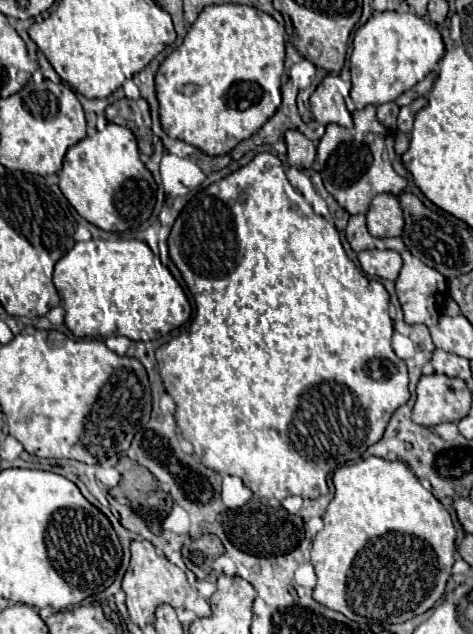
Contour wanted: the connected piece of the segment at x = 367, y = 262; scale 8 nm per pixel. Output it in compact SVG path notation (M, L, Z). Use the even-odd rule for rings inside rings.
M363 250L359 252L359 264L371 276L395 280L399 276L403 260L393 250Z

